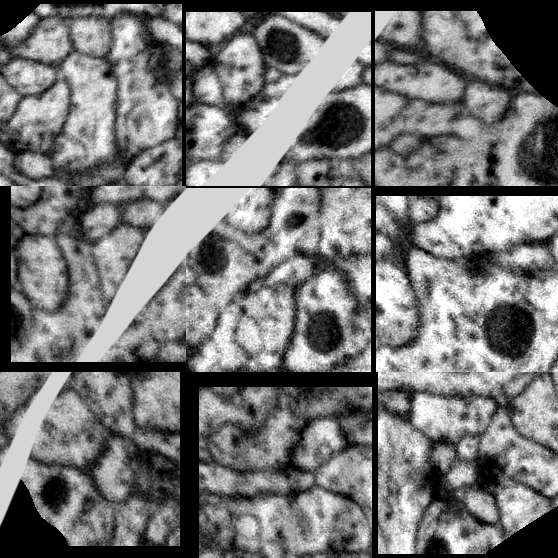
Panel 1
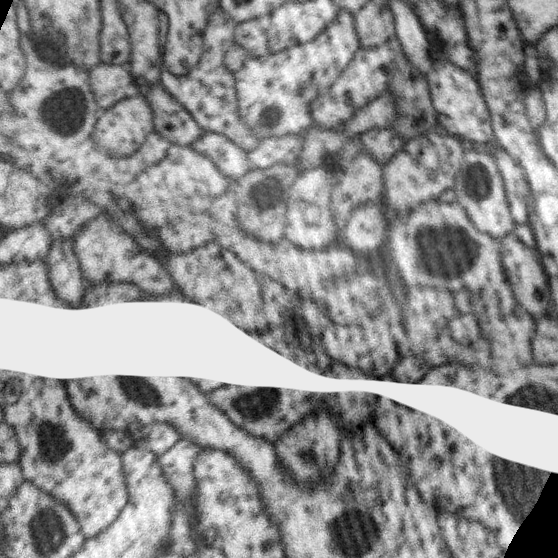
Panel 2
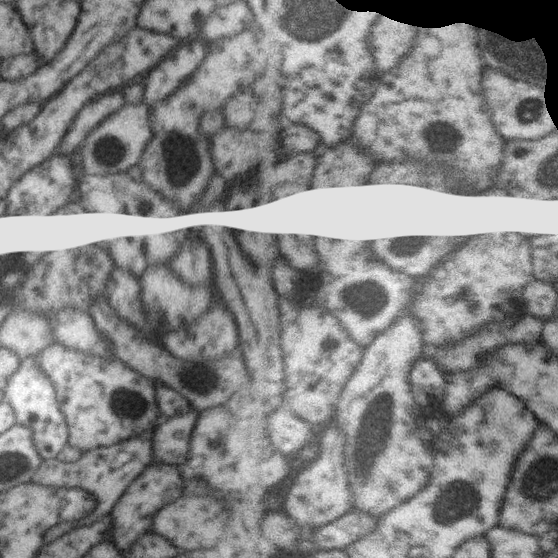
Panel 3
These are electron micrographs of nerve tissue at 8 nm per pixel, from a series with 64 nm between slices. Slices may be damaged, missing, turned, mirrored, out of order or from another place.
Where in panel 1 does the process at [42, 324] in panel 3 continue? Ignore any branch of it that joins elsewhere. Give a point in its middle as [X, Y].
[93, 37]

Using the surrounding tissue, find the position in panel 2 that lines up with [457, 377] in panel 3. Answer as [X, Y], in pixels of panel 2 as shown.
[151, 467]

